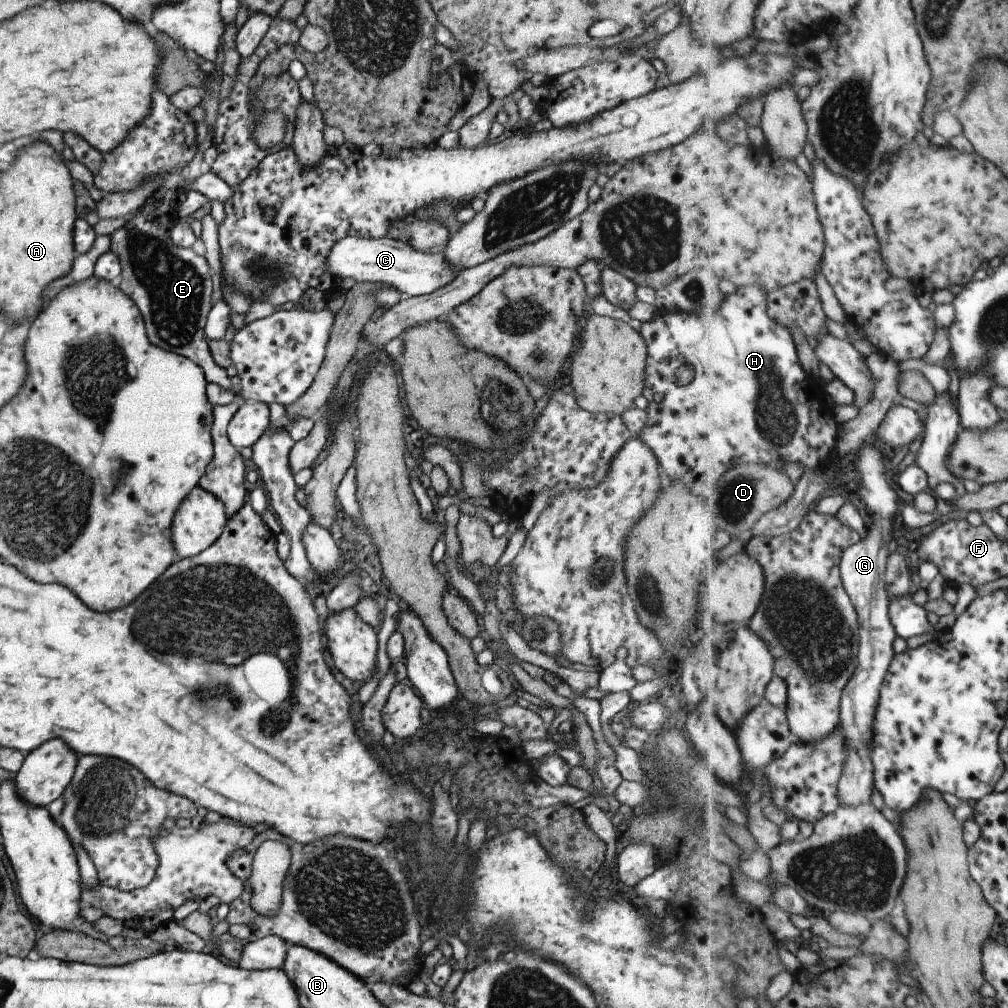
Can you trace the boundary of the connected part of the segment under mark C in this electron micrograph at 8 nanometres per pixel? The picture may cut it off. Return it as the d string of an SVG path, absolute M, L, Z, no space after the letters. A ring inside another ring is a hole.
M347 235L335 242L327 254L327 270L337 278L345 278L350 283L381 282L396 288L408 297L427 295L435 289L447 286L455 280L460 272L451 268L441 252L417 252L409 248L407 242L388 237L363 238L359 235Z

